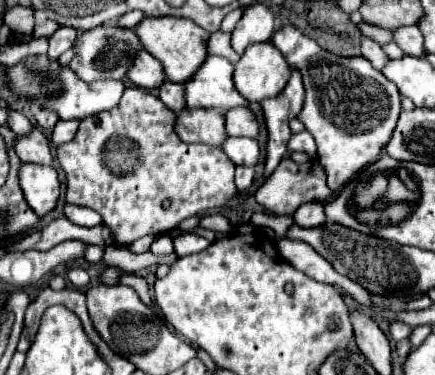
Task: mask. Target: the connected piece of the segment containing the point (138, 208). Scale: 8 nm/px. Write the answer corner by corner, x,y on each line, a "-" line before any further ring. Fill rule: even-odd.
127,88
113,110
85,118
77,136
57,148
57,160
67,174
67,202
99,212
103,224
113,230
119,246
127,246
149,232
169,232
185,218
219,208
237,194
233,184
235,164
227,154
215,146
181,142
175,132
175,114
155,94
143,88
-
165,198
171,200
169,210
161,206

